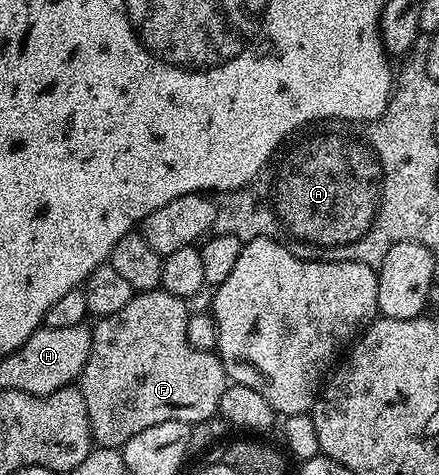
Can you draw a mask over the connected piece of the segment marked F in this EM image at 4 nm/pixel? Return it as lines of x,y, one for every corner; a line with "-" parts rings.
163,289
148,293
136,293
114,315
101,317
91,326
90,355
84,370
80,372
78,388
86,399
86,415
90,419
93,442
106,449
120,449
146,427
158,427
158,423
181,421
189,427
217,416
222,395
229,387
224,365
215,352
207,353
190,347
186,339
186,319
190,312
185,298
175,297

